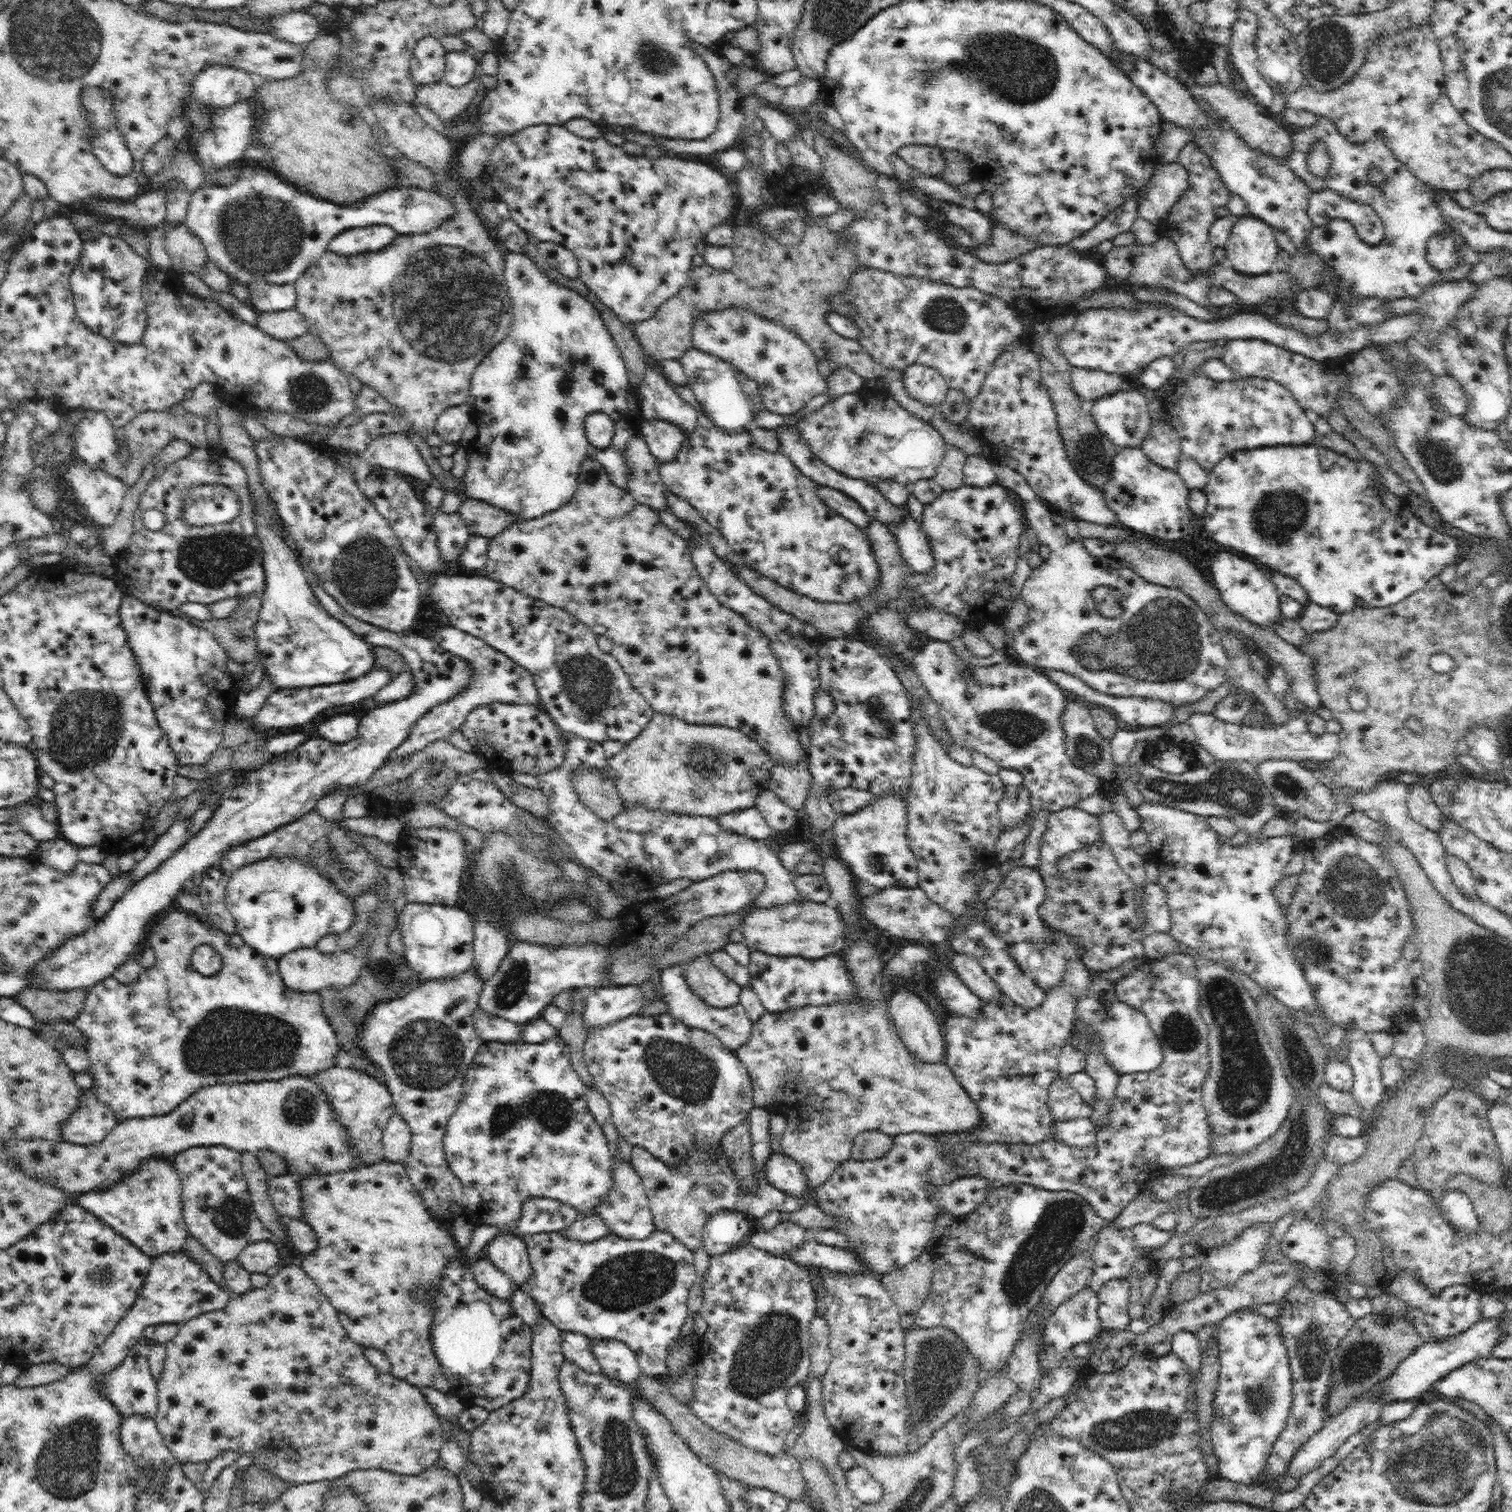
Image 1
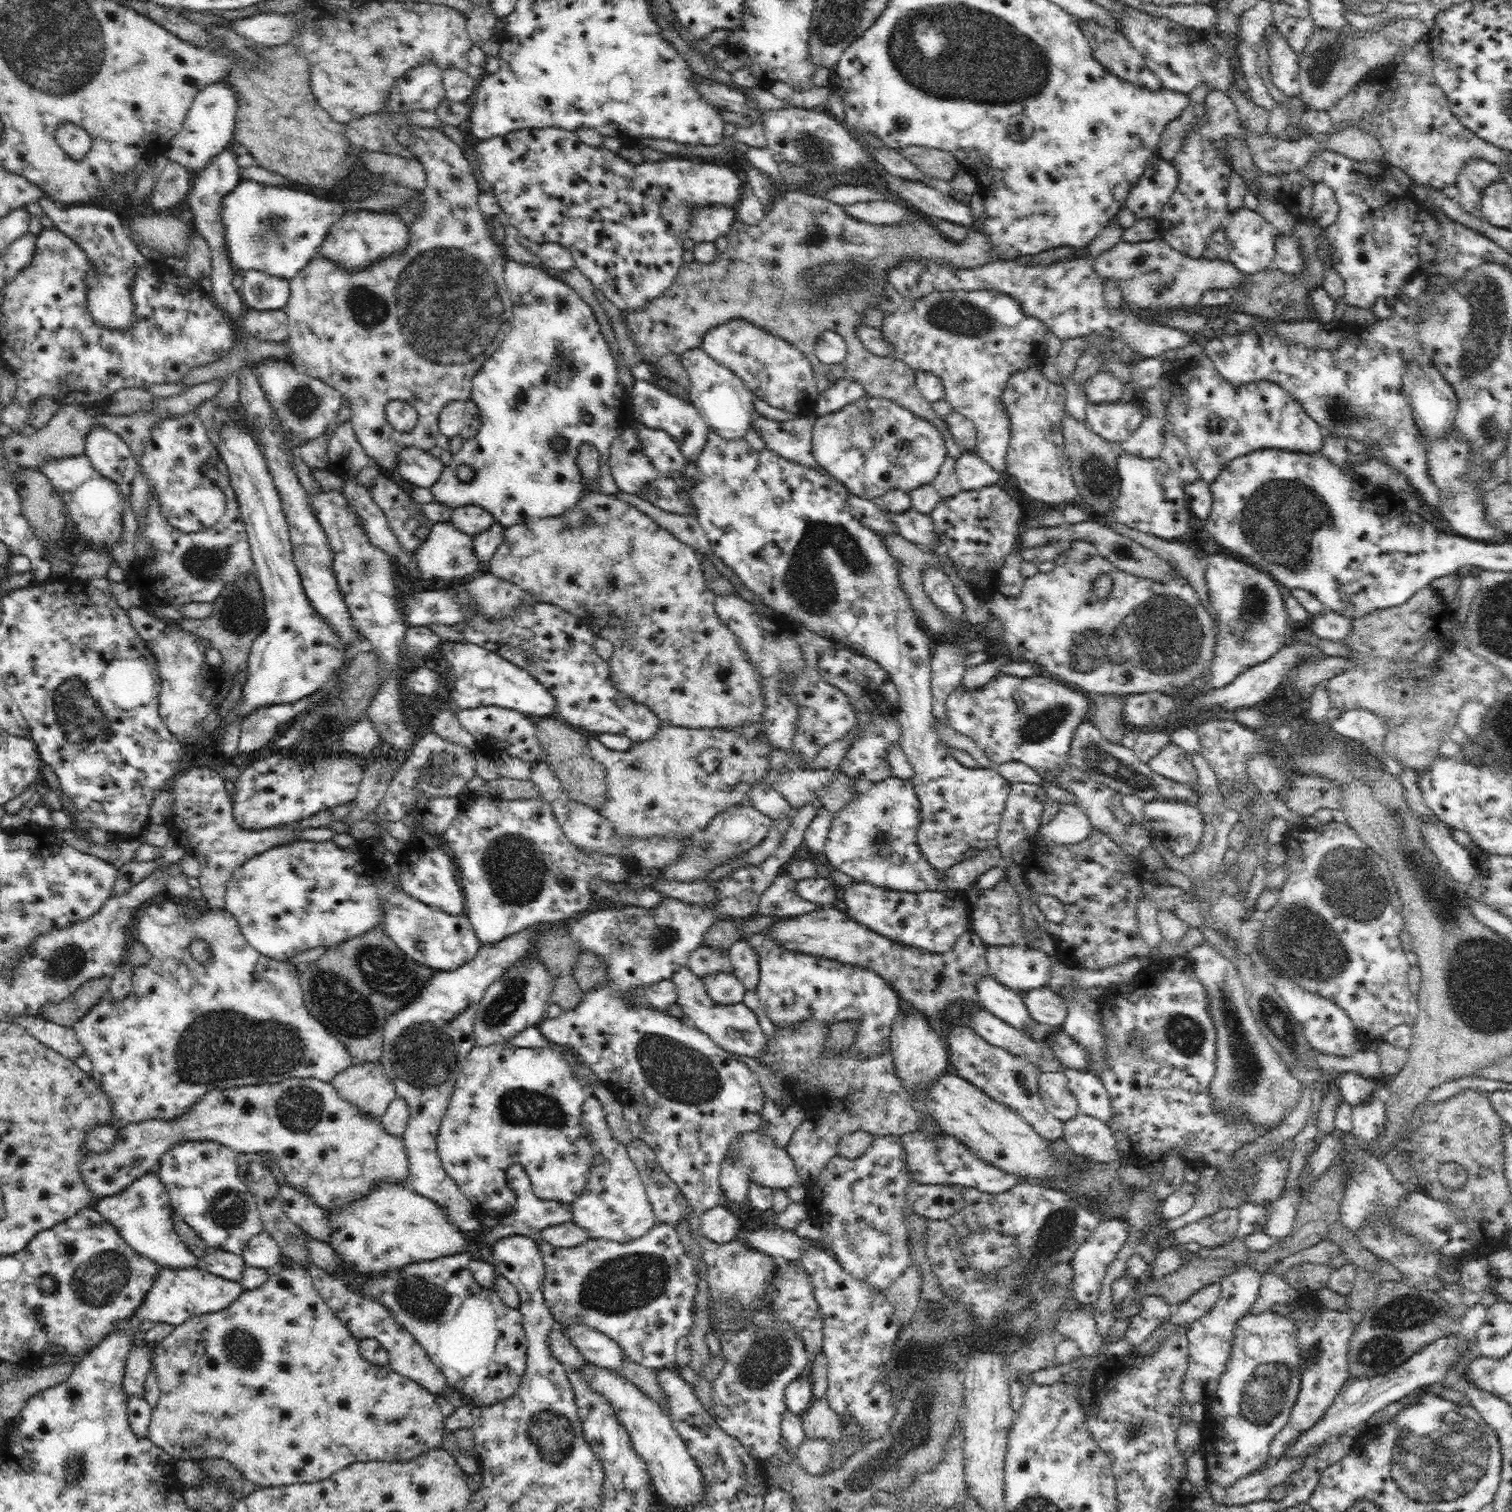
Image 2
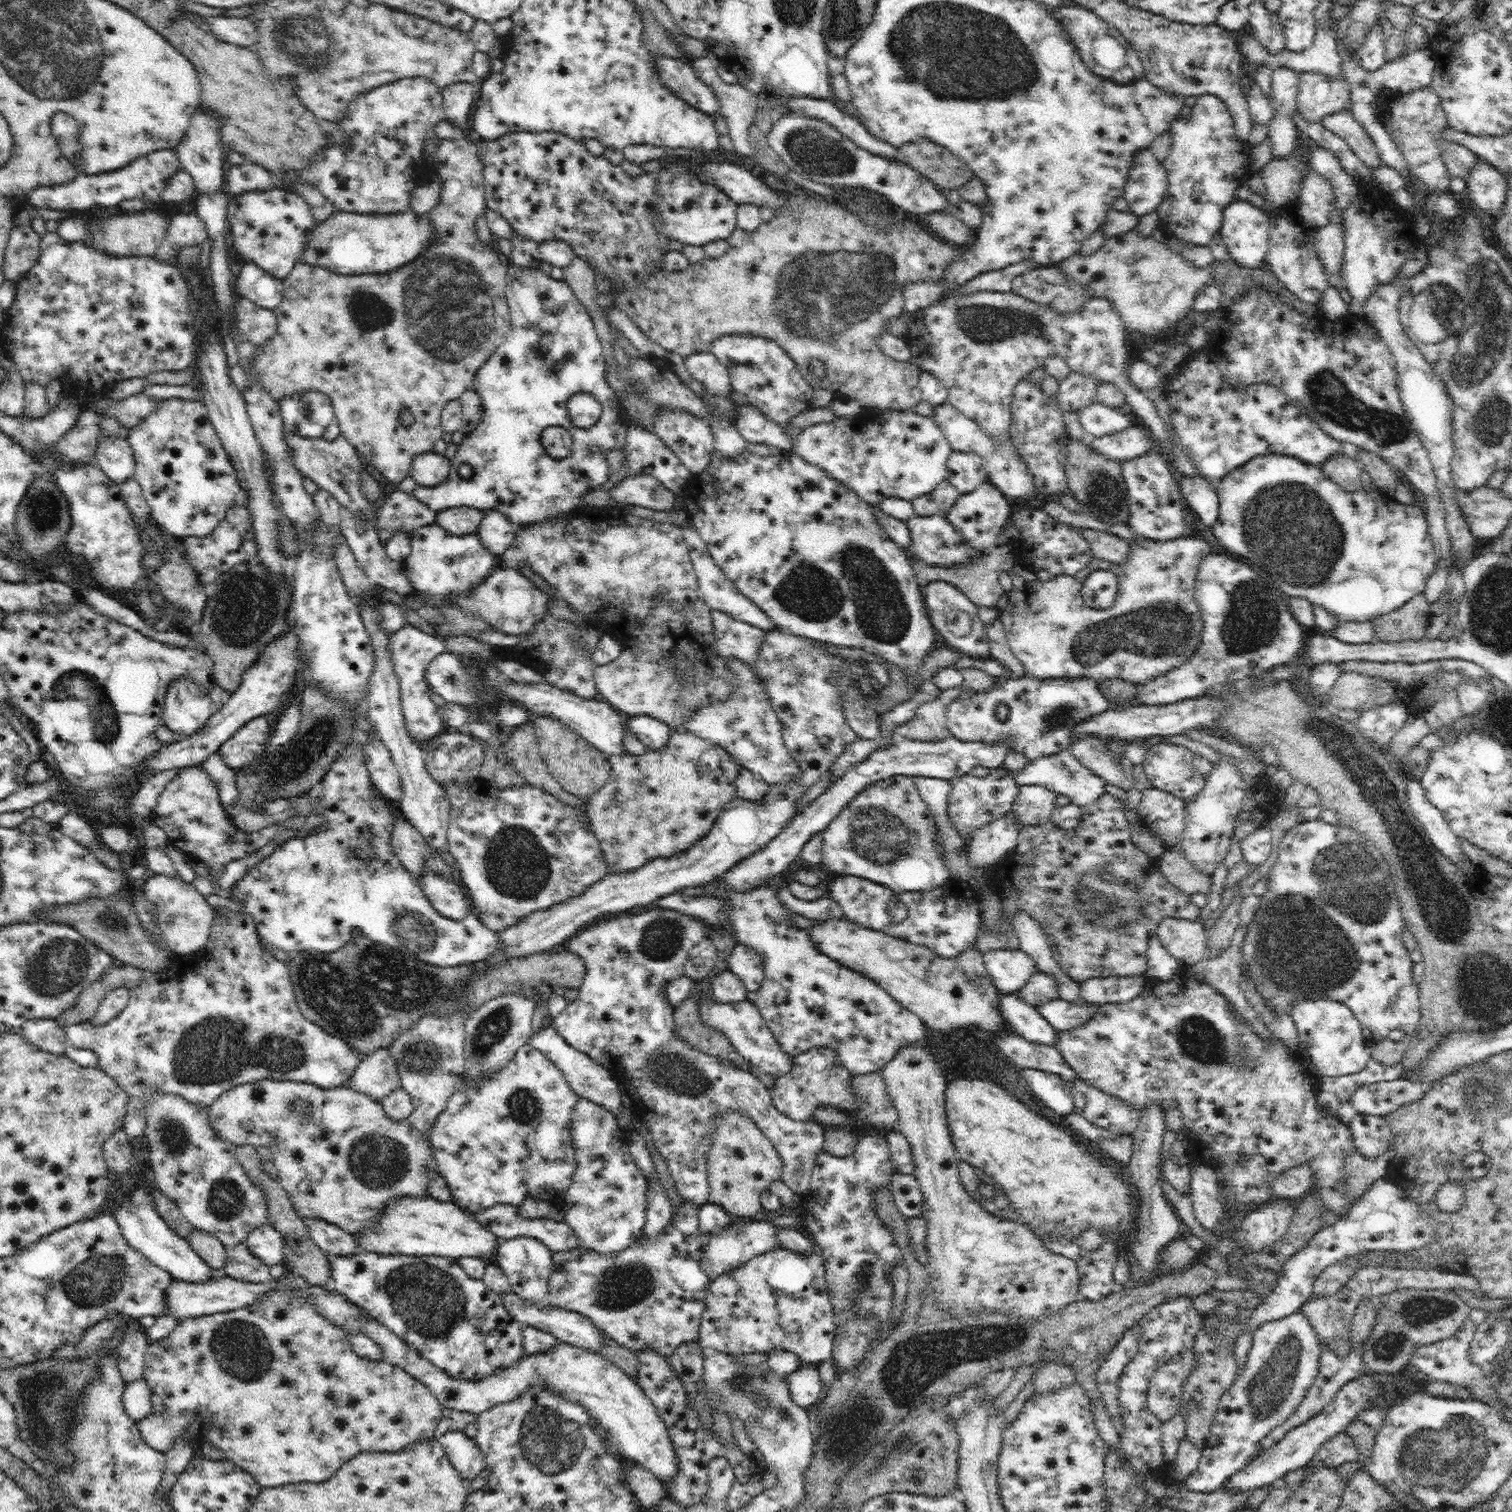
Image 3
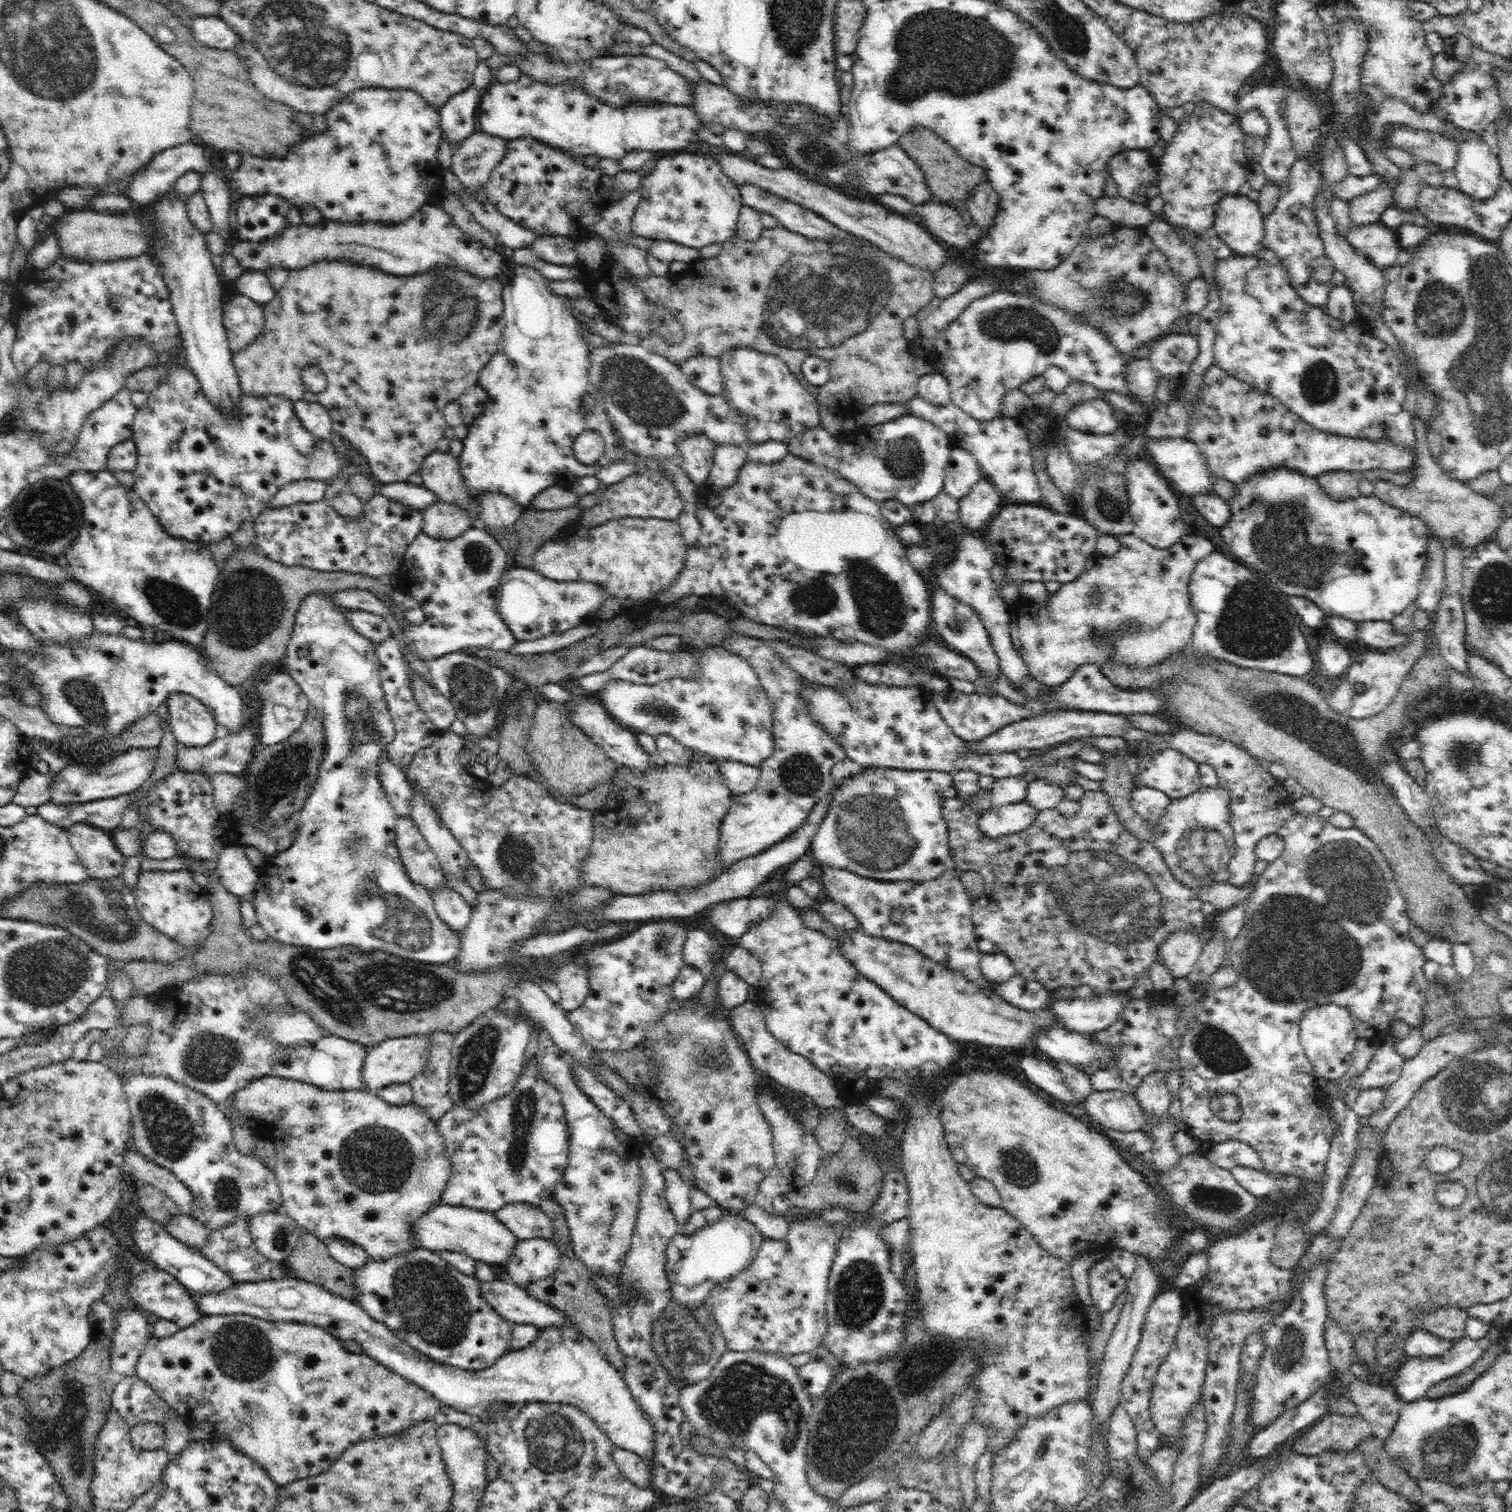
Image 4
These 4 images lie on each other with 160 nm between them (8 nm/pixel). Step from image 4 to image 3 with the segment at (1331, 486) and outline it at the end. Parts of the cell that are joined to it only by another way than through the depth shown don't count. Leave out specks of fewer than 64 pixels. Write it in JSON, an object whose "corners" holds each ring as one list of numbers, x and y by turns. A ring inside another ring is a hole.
{"corners":[[1336,454,1321,464,1324,474,1332,481,1348,492,1362,491,1360,474,1363,471,1359,467,1356,458,1346,454]]}

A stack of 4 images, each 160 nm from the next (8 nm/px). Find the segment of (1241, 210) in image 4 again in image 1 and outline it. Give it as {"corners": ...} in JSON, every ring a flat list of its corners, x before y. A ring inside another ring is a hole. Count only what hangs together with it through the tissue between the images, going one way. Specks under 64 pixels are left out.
{"corners":[[1252,215,1236,218,1224,247,1226,263,1252,276,1269,273,1279,250,1273,228]]}

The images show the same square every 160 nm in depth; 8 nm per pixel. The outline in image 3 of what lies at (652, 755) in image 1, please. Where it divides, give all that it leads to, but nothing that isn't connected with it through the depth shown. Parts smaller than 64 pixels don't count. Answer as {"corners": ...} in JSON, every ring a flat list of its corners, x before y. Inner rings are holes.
{"corners":[[671,731,666,749,648,750,645,754,634,756,632,754,608,756,611,765,611,774,607,778,601,790,598,790,587,800,584,810,591,824,591,830,600,843,606,865,610,874,630,873,653,859,672,856,678,852,688,850,692,844,696,844,700,838,704,838,714,824,718,814,737,798,736,779,739,776,741,765,730,753,722,749,720,745,714,745,698,736],[706,750,714,750,718,754,718,770,716,774,710,774,708,770,700,770,700,758],[700,776,720,776,720,778,706,778]]}

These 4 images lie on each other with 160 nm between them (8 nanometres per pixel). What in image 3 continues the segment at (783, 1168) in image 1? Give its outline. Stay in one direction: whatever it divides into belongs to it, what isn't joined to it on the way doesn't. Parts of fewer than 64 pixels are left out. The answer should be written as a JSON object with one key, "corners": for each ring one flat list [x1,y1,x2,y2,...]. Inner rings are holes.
{"corners":[[738,1111,718,1113,713,1118,713,1127,716,1133,706,1155,710,1183,707,1202,719,1205,737,1217,754,1217,762,1210,761,1193,769,1188,772,1181,781,1179,783,1160,758,1125]]}

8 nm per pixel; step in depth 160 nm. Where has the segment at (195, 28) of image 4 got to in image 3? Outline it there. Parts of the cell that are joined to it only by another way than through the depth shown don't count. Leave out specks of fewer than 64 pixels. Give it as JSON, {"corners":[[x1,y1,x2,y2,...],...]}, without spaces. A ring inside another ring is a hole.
{"corners":[[216,16,210,22,212,34,218,39,238,46,251,47,258,40,258,33,248,18,226,18]]}

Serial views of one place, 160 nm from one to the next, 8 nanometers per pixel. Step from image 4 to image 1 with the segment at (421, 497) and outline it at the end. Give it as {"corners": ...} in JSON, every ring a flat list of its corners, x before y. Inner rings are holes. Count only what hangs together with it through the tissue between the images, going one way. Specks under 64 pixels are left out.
{"corners":[[509,252,504,256,504,277,508,295,512,304,512,324,510,332,506,338,497,344,489,353,482,359,482,362,474,369,474,374,471,376,471,390,467,405,471,408,471,420,478,427,477,437,470,442,467,450,469,465,467,466,466,474,459,480,464,486,464,491,460,494,463,499,473,498,474,500,490,503,510,514,516,516,517,520,525,521,541,517,543,514,552,513,553,510,558,510,561,506,568,504,572,500,577,489,578,475,581,469,582,461,586,457,594,457,604,467,610,480,622,490,627,490,629,470,625,465,624,451,631,436,634,436,640,431,641,424,644,421,643,414,637,401,637,394,630,385,627,368,621,355,621,350,614,342,608,328,605,326,599,311,586,298,582,297,576,290,568,289,564,286,556,284,549,280,541,270,536,267,536,264,530,260,526,254,520,252],[592,413,608,414,614,421,615,434,612,438,612,444,608,448,599,449,592,446,587,439,585,433,584,420,586,416]]}

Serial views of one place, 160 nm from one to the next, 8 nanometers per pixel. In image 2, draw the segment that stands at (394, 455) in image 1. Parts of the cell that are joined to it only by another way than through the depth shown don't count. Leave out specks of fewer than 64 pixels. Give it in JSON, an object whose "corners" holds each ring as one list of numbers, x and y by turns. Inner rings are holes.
{"corners":[[408,446,398,454,396,474,416,487,431,487,440,478,444,467,441,459,428,451]]}

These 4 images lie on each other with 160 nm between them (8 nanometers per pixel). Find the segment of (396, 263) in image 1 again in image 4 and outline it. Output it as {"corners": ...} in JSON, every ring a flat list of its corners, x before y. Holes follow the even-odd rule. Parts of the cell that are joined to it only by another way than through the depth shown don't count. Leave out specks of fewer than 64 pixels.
{"corners":[[477,131,453,148,450,169,470,199,474,200,475,192,485,186,492,170,506,155,506,142,504,138],[314,262,314,264,310,264,310,266,306,266,306,268,301,268,299,270,294,270,289,272,288,281,284,286,282,286,281,290,276,291,276,296,271,302,263,305,264,315,266,315,266,324,264,324,264,332,255,338,254,342,251,342,246,348,239,350,237,353,233,354,233,363,235,366,235,371,239,376,239,385,241,386,241,391,245,394,248,394,251,397,262,397,262,396,282,396,284,398,288,398,293,404,298,400,306,401,308,403,316,402,324,407,329,412,329,415,332,419,333,431,341,434,343,439,349,440,354,446,358,446,360,452,367,458,369,462,369,466,371,469,371,473,374,477,377,478,381,483,403,483,408,481,408,478,412,476,412,474,418,473,420,470,420,466,422,466,422,462,424,462,425,458,436,452,436,446,438,446,438,440,444,436,444,430,446,430,447,422,445,421,444,410,447,405,450,405,453,401,457,401,458,398,462,397,462,394,465,394,465,391,473,387,478,382,478,376,481,370,490,362,490,359,494,356,494,353,499,349,501,344,501,339,503,337,504,328,506,328,506,322,503,318,504,315,504,305,503,305,503,286,499,282,498,279,482,279,480,277,476,277,470,273,466,273,466,271,460,271,460,269,454,269,453,267,443,267,442,269,437,269,431,271,430,273,418,274,414,277,397,277,394,274,387,274,386,272,380,271,378,268,374,267,366,267,350,265,345,262],[316,365,324,371,324,374,327,378,327,388,323,392,320,393,312,393,310,391,306,391,306,387,304,383,300,382,301,372,304,370,304,367]]}

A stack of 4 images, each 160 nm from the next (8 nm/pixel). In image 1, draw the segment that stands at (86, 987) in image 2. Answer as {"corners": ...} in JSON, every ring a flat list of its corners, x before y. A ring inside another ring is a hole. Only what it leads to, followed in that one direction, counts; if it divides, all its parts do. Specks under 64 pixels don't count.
{"corners":[[26,986,13,998,32,1013,36,1021,58,1022,74,1021,83,1010,86,994,85,989,60,991]]}

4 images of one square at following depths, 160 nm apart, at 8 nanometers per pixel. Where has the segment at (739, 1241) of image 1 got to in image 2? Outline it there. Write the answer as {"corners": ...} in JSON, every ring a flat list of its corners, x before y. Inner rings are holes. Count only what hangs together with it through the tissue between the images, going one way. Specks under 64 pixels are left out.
{"corners":[[714,1206,702,1216,701,1235,717,1244,731,1243,741,1235,740,1220,724,1206]]}

